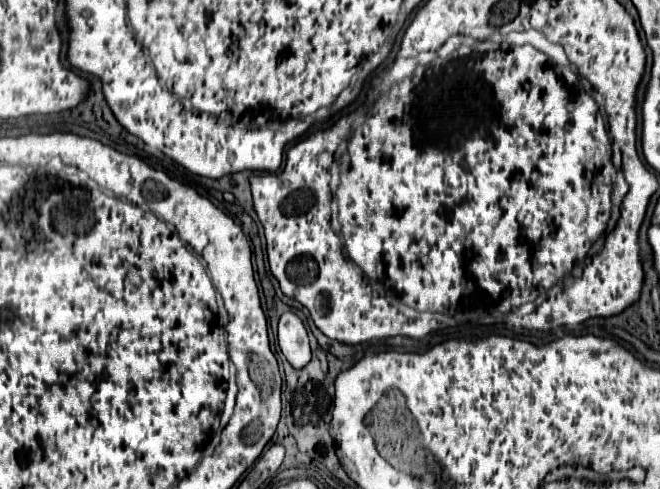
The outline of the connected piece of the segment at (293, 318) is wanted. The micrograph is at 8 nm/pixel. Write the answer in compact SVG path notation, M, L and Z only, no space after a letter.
M285 312L279 318L279 334L277 342L285 358L291 362L293 368L303 368L311 360L311 348L307 330L301 322L301 318L293 312Z

